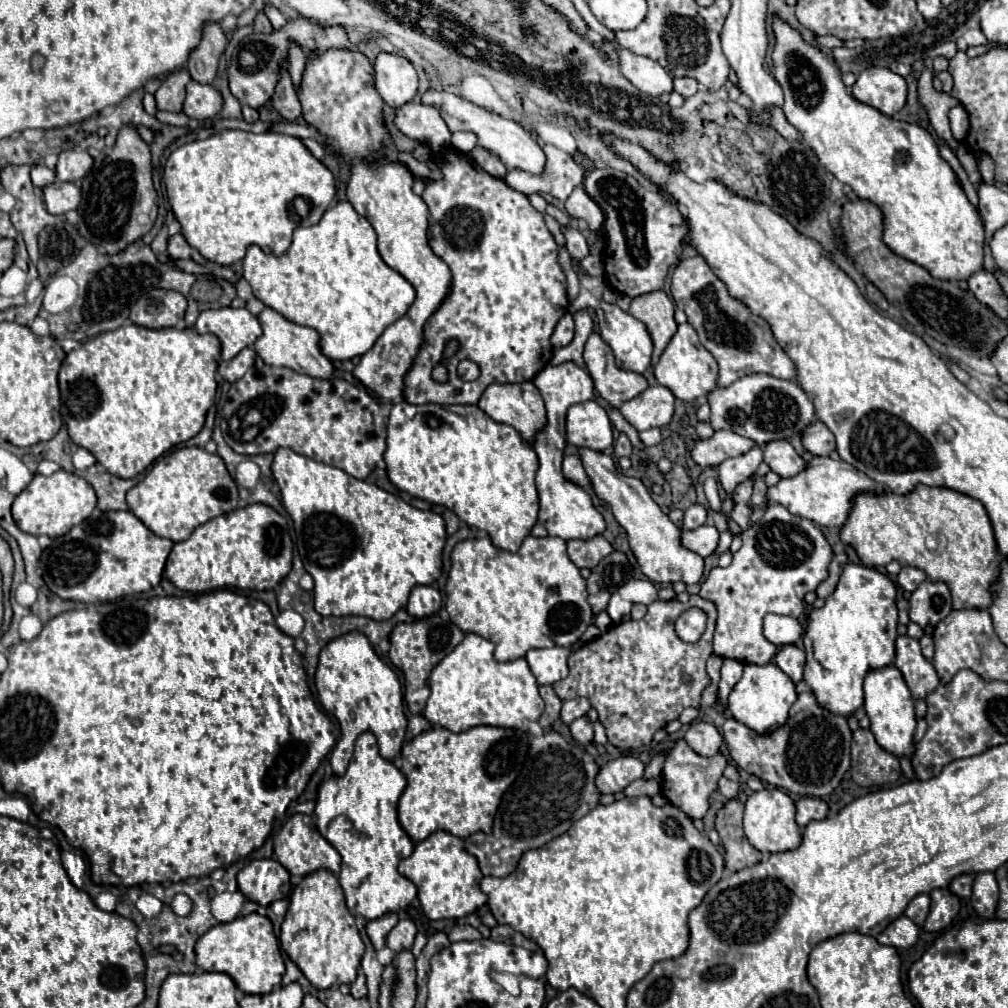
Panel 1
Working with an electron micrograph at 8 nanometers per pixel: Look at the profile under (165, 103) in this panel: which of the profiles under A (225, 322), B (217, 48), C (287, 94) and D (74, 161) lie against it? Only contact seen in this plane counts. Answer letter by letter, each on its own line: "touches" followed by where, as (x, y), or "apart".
A: apart
B: touches (189, 73)
C: apart
D: apart

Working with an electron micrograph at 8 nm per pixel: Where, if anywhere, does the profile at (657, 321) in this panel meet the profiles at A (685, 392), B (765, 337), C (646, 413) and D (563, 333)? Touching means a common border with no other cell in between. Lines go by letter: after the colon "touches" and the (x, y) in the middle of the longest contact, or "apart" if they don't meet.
A: touches (665, 346)
B: touches (673, 302)
C: apart
D: apart

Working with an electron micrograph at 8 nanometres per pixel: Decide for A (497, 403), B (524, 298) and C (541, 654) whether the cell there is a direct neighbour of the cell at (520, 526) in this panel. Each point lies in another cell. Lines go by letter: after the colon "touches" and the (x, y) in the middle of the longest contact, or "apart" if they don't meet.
A: touches (504, 423)
B: touches (439, 403)
C: apart

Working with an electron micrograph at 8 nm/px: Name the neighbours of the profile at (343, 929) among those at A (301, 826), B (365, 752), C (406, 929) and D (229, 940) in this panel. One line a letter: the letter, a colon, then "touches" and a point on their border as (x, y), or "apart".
A: touches (321, 869)
B: touches (344, 896)
C: apart
D: touches (280, 945)

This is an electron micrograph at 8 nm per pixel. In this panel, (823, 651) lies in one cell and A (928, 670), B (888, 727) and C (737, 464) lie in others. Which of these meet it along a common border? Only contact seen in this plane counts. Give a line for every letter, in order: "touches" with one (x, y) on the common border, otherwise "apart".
A: touches (894, 649)
B: touches (865, 678)
C: apart

